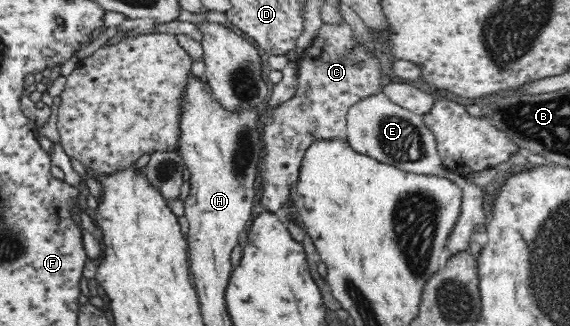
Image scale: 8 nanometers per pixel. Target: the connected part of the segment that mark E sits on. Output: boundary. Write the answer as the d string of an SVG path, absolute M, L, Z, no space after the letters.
M383 93L363 98L347 114L346 139L355 153L365 154L378 162L415 174L445 177L449 172L439 155L437 139L421 118L395 104Z

